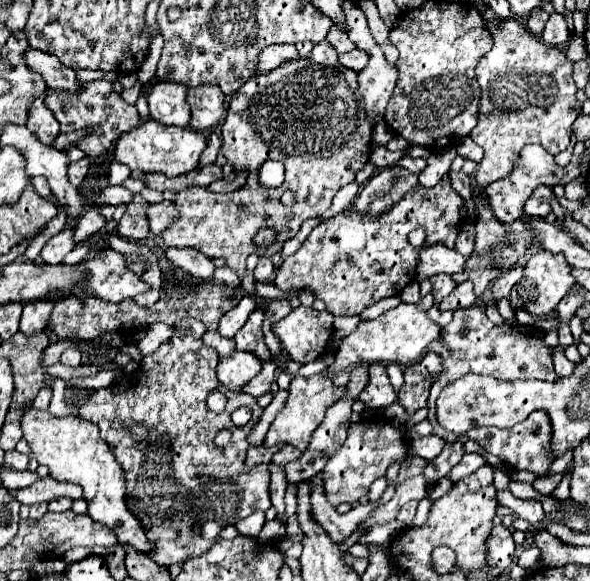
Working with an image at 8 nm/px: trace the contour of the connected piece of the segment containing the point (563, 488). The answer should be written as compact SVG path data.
M571 467L567 469L567 473L563 475L563 479L561 479L561 483L557 485L557 489L553 491L553 497L557 497L559 501L567 501L569 499L569 481L571 481Z

